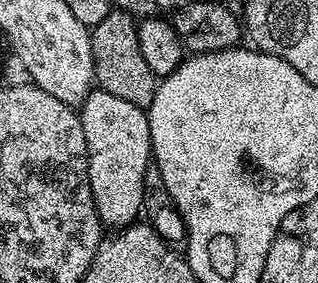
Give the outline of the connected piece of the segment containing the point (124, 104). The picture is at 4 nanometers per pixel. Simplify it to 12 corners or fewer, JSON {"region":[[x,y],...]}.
{"region":[[95,88],[77,110],[104,227],[140,217],[147,111]]}

